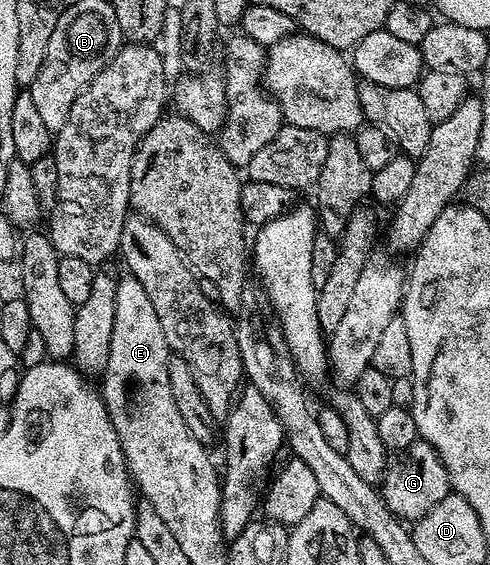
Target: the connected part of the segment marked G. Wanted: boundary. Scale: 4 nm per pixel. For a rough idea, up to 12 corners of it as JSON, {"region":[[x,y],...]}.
{"region":[[428,441],[383,466],[381,492],[404,523],[420,521],[452,492]]}

